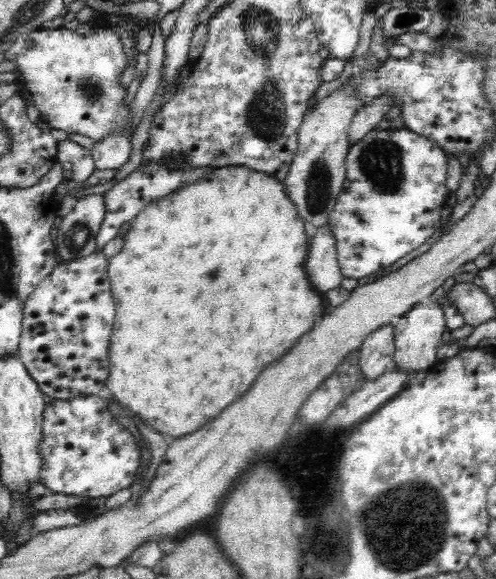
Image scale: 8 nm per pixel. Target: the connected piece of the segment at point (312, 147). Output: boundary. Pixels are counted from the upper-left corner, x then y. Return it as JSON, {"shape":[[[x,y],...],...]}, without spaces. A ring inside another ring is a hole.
{"shape":[[[351,85],[338,87],[328,97],[316,102],[314,111],[311,109],[304,115],[303,123],[298,130],[298,147],[296,155],[293,155],[291,166],[289,167],[286,179],[283,183],[288,200],[294,204],[300,220],[304,222],[304,227],[308,231],[309,241],[313,240],[313,231],[326,226],[328,216],[332,213],[333,207],[342,192],[345,181],[345,159],[348,153],[348,136],[346,130],[350,126],[354,115],[357,113],[358,95]]]}

